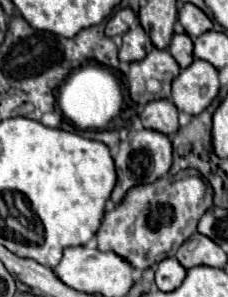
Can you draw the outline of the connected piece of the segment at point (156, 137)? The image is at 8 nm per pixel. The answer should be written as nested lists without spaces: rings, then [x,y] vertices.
[[[147,128],[129,130],[129,138],[119,144],[119,152],[113,156],[113,160],[117,166],[117,184],[111,192],[111,200],[113,200],[113,204],[117,204],[117,202],[121,202],[121,198],[125,196],[125,192],[131,186],[155,182],[157,178],[161,178],[163,174],[169,172],[169,168],[171,168],[171,140],[169,140],[169,136],[155,132],[155,130],[147,130]]]

